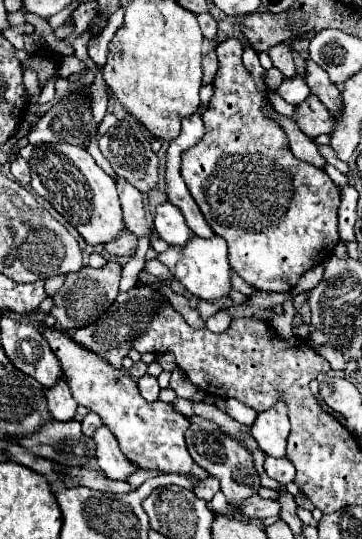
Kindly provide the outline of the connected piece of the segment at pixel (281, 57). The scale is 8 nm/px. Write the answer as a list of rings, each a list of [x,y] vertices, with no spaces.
[[[293,37],[289,41],[283,41],[283,43],[279,43],[279,45],[275,45],[275,47],[271,47],[267,51],[271,61],[273,61],[273,65],[279,71],[283,71],[285,77],[291,77],[295,73],[295,69],[293,69],[293,45],[295,43],[297,43],[297,37]]]

